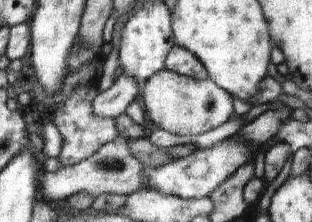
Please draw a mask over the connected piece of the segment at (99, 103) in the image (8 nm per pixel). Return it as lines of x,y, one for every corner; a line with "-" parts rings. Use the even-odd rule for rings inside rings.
129,74
117,76
113,86
105,92
98,91
91,103
91,112
101,118
115,119
127,112
133,100
139,100
144,84
137,78
129,78

